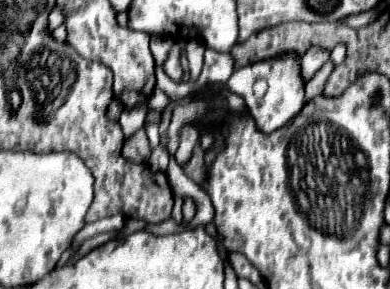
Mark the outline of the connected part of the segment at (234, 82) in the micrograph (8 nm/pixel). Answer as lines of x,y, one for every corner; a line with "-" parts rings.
285,54
281,58
271,58
271,60
249,64
245,68
235,70
227,82
227,88
245,100
249,114
255,120
255,126
265,134
271,134
277,128
283,128
303,108
305,86
301,80
299,62
295,60
293,54

